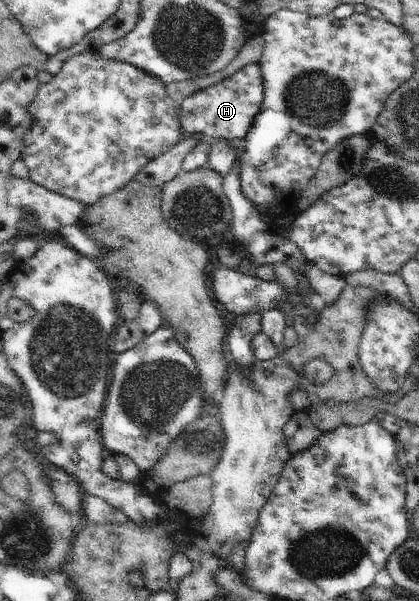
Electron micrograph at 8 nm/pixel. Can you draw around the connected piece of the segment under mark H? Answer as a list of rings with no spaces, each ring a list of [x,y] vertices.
[[[248,64],[248,66],[242,67],[238,72],[223,78],[220,82],[199,90],[194,94],[191,94],[183,100],[180,104],[181,116],[180,124],[184,132],[190,132],[190,134],[201,134],[205,138],[213,140],[227,140],[231,142],[242,143],[253,125],[257,114],[262,110],[262,101],[264,100],[264,86],[262,71],[259,64]]]

